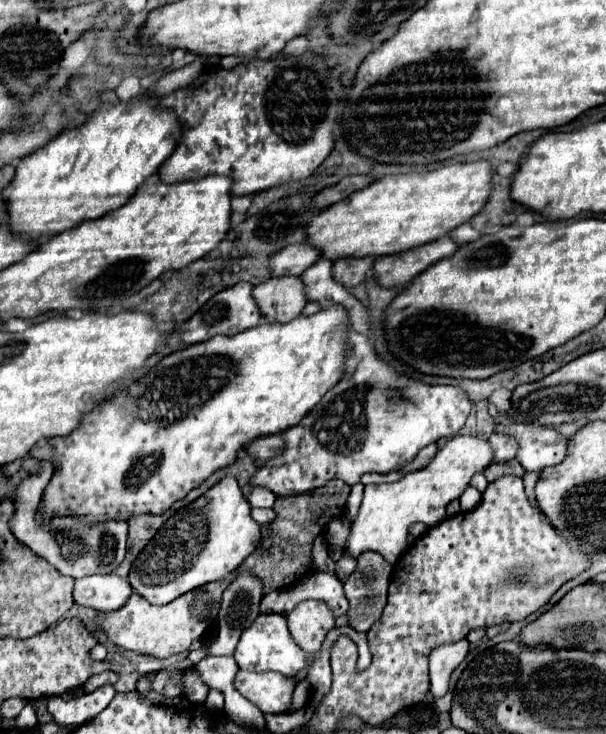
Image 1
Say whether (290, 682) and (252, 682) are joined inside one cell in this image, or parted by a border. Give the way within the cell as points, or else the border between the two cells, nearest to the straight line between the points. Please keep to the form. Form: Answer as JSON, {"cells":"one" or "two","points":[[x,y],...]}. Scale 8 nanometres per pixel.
{"cells":"one","points":[[266,683]]}

